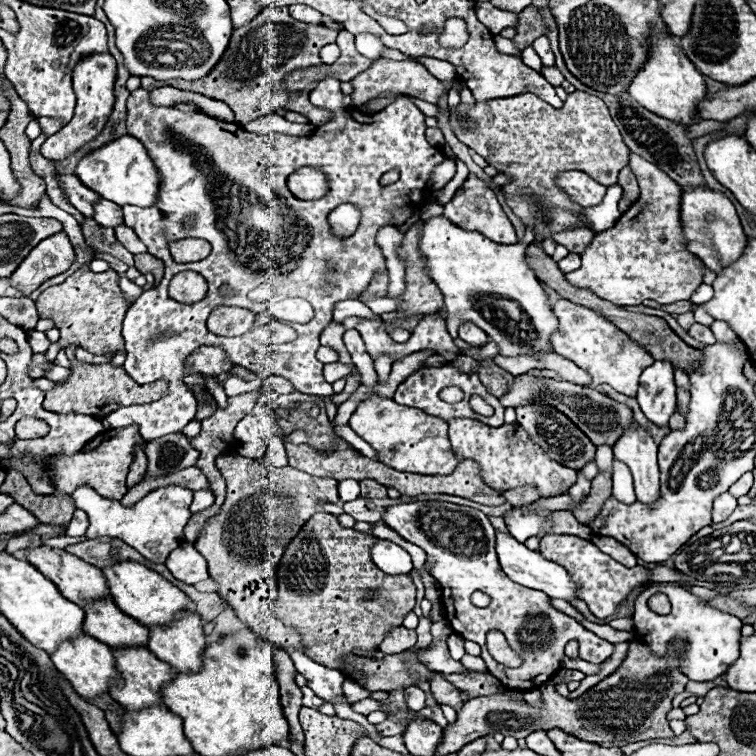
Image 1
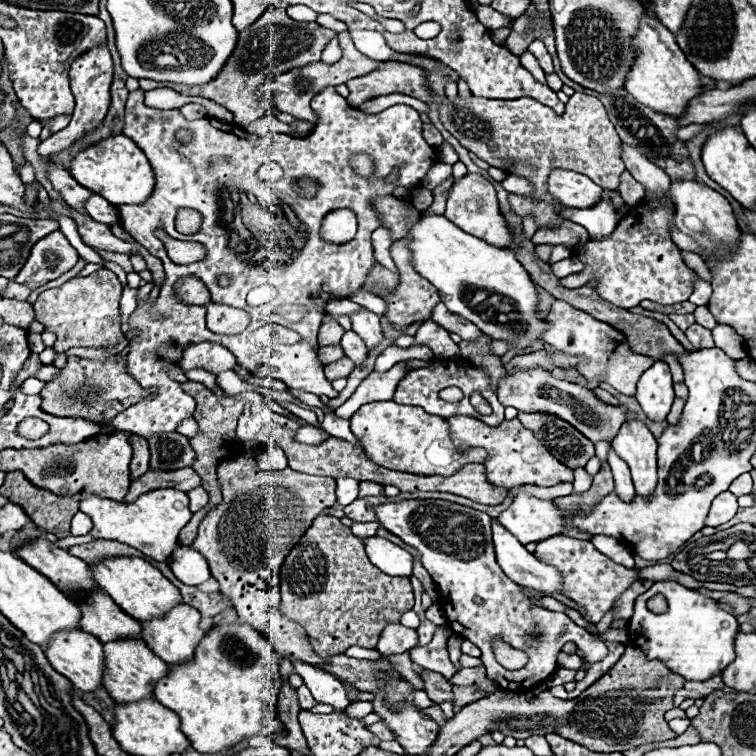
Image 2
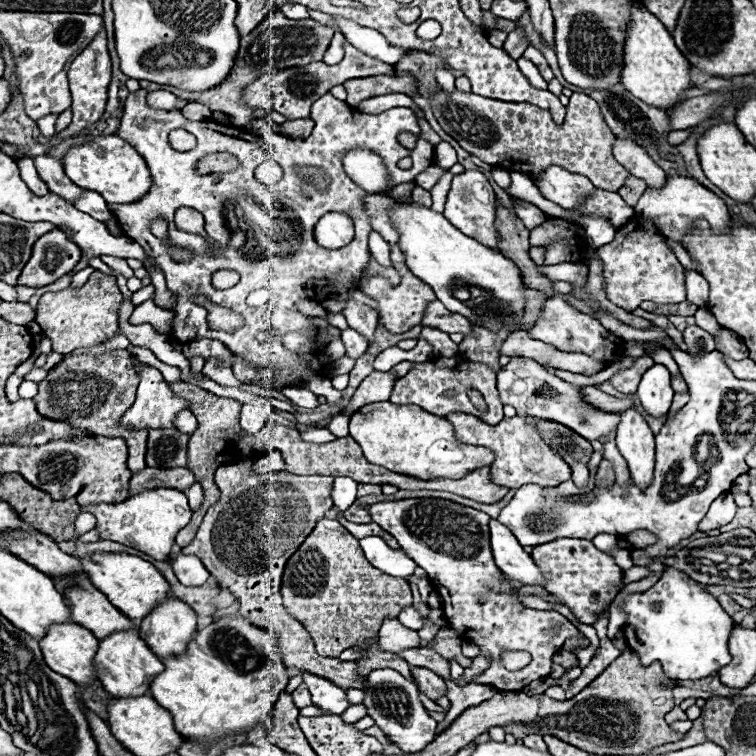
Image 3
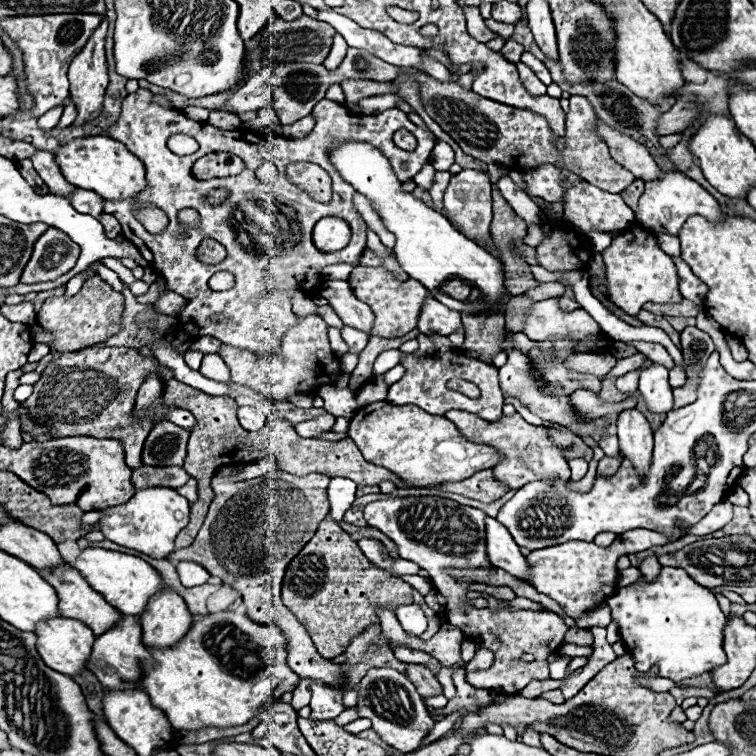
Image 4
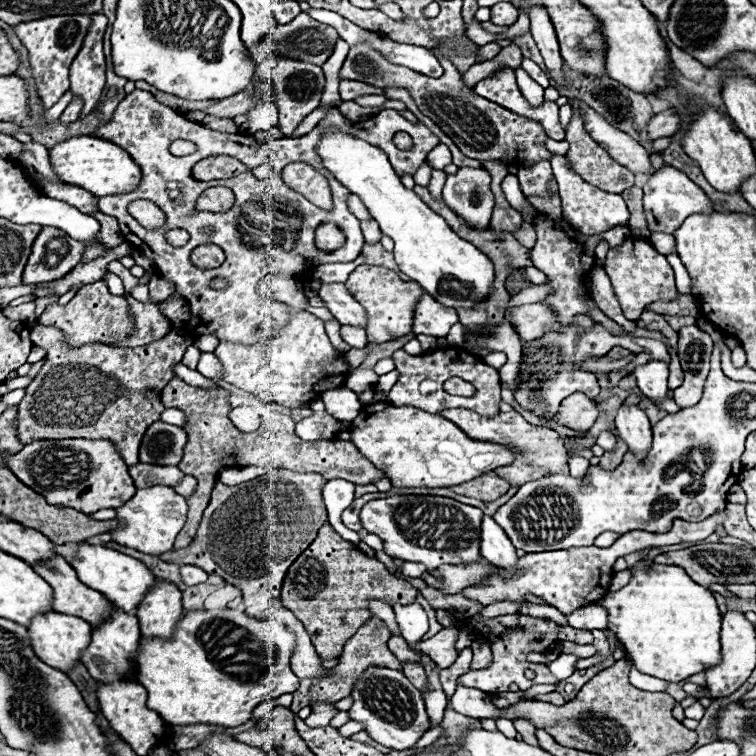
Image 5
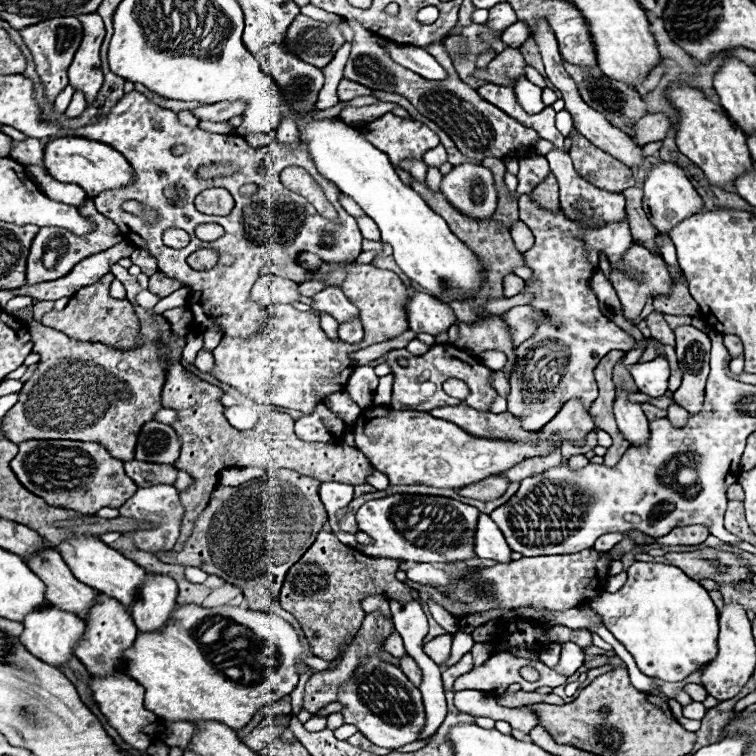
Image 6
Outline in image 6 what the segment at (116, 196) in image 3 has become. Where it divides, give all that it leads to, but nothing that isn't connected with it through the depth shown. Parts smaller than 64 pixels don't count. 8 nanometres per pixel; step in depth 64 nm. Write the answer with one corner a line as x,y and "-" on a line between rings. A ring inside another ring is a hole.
66,136
66,138
48,142
44,148
44,162
52,178
60,182
72,182
72,184
82,186
90,198
94,198
96,194
104,190
124,188
132,184
132,178
134,178
134,168
128,164
124,154
116,152
112,146
104,142
78,138
78,136

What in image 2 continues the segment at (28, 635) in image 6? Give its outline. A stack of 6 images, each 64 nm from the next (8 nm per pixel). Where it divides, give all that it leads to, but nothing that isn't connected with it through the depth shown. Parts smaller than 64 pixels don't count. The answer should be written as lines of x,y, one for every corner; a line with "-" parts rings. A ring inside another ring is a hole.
76,628
72,632
58,632
52,638
52,644
48,648
44,648
44,652
46,652
52,668
56,672
60,672
62,676
66,676
76,690
94,692
96,688
102,686
102,678
104,678
104,670
106,670
104,648
102,648
102,642
98,638
94,638
92,634
82,632
80,628

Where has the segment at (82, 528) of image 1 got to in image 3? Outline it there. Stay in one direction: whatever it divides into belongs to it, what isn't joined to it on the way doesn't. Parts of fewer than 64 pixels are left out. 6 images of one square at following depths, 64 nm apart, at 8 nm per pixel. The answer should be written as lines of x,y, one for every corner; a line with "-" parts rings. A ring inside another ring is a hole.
82,512
82,514
76,518
76,522
74,522
76,536
82,536
82,534
90,532
90,530
94,528
94,524
96,524
96,518
94,518
92,514
88,514
88,512

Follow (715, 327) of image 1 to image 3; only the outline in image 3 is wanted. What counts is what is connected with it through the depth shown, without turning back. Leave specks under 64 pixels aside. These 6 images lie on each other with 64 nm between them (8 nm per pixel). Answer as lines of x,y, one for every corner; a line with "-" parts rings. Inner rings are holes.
720,328
718,336
716,336
716,348
720,352
724,352
726,356
730,356
732,360
748,358
748,348
744,346
742,338
736,332
728,330
728,328

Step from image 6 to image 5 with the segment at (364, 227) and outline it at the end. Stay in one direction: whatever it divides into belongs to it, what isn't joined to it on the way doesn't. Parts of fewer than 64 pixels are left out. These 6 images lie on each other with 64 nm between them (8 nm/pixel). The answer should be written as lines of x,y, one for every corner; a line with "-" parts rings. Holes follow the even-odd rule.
374,220
370,222
362,222
362,232
366,238
366,244
378,244
380,242
380,228

